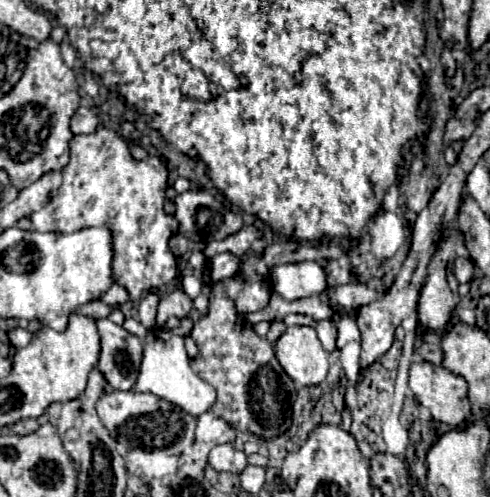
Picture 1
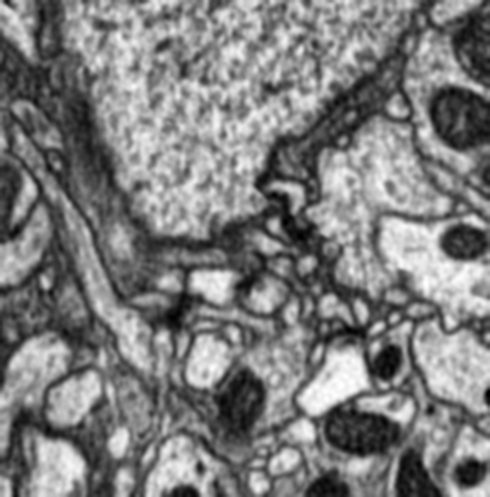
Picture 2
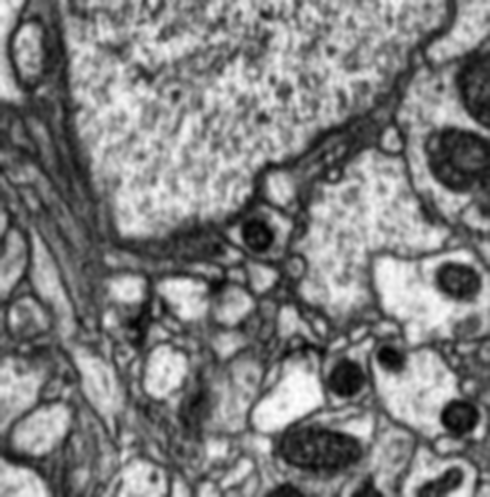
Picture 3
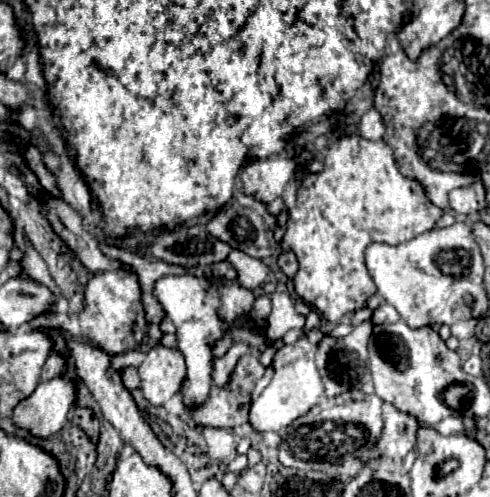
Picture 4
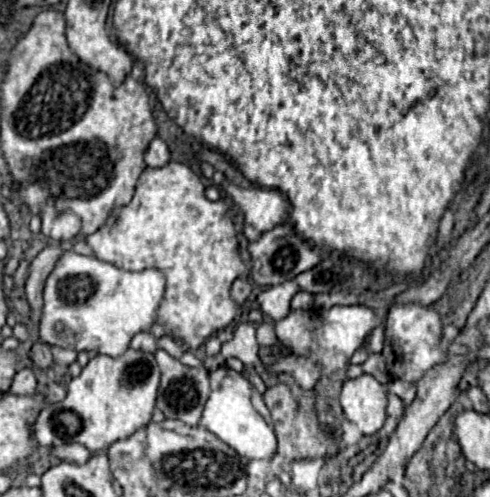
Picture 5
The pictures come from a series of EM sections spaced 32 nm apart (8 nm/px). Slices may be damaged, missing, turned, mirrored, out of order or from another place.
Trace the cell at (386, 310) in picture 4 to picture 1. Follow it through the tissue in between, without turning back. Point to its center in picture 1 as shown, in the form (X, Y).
(95, 309)

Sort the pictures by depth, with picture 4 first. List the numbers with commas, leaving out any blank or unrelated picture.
4, 5, 3, 2, 1

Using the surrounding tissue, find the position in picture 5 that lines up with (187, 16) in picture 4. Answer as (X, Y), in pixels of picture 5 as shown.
(342, 46)

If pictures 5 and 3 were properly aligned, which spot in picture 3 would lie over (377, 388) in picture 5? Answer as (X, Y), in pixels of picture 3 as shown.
(152, 355)

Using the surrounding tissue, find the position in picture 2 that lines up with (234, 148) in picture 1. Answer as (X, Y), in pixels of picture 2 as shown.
(246, 136)

